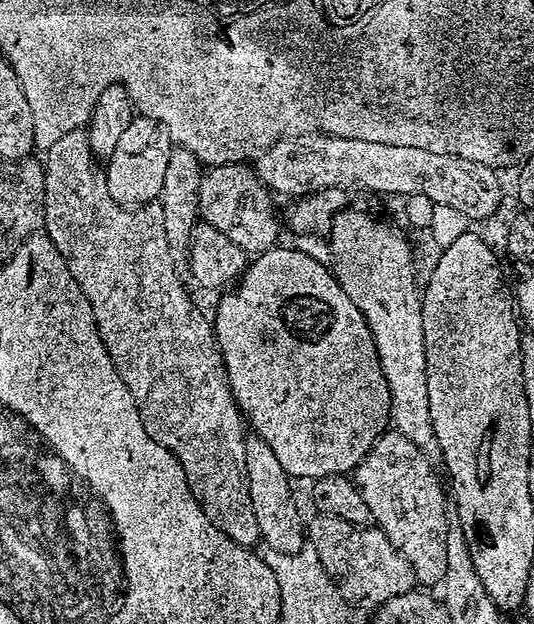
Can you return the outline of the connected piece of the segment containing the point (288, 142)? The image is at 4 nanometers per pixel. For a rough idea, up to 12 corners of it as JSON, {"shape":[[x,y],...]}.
{"shape":[[321,132],[281,138],[252,165],[294,200],[336,188],[428,196],[492,217],[489,166]]}

